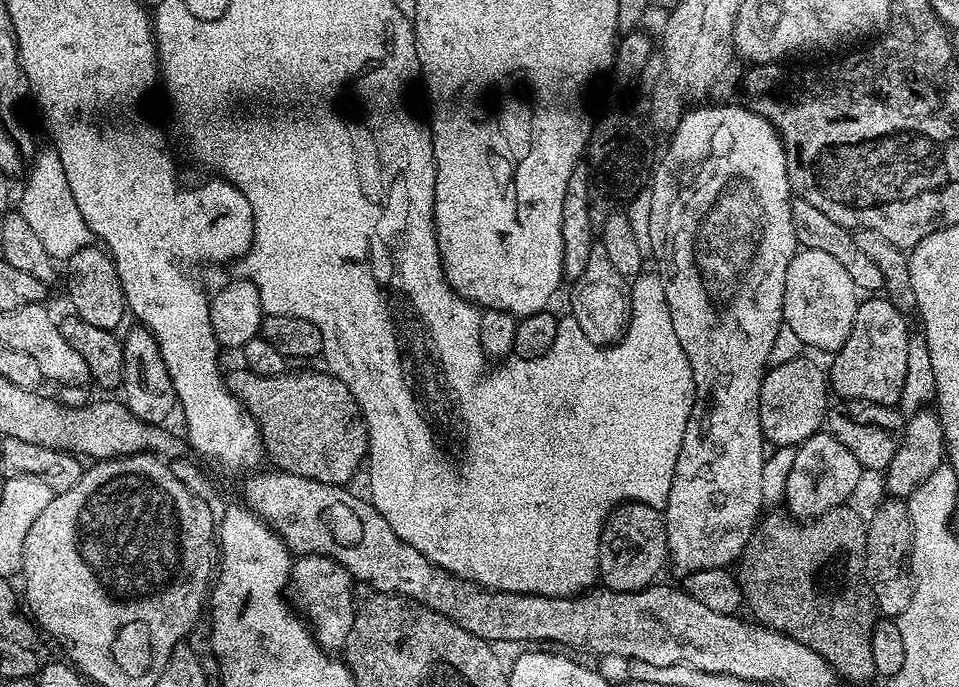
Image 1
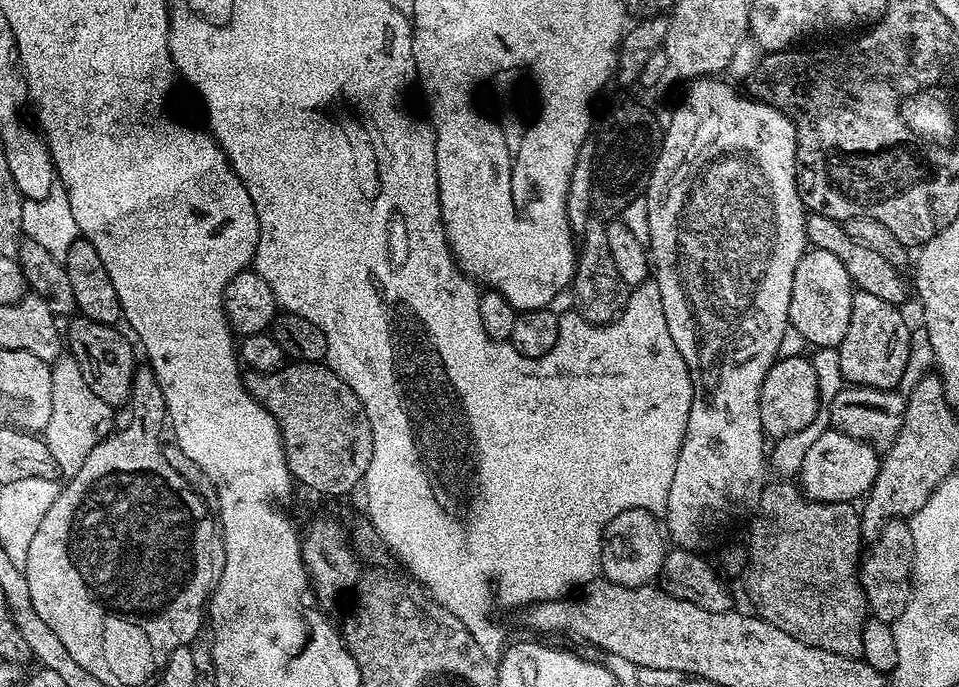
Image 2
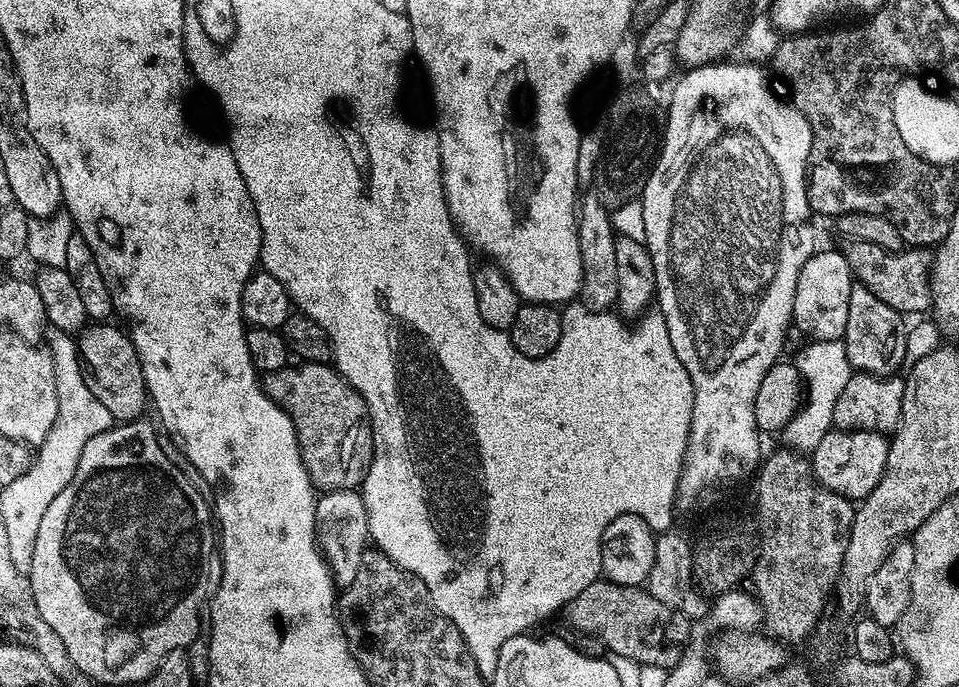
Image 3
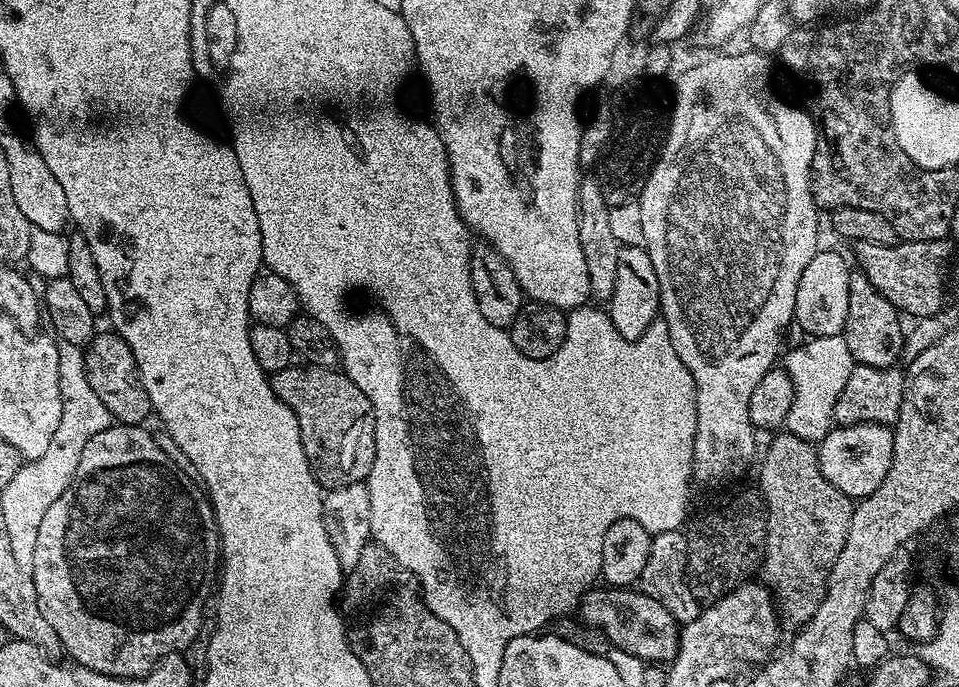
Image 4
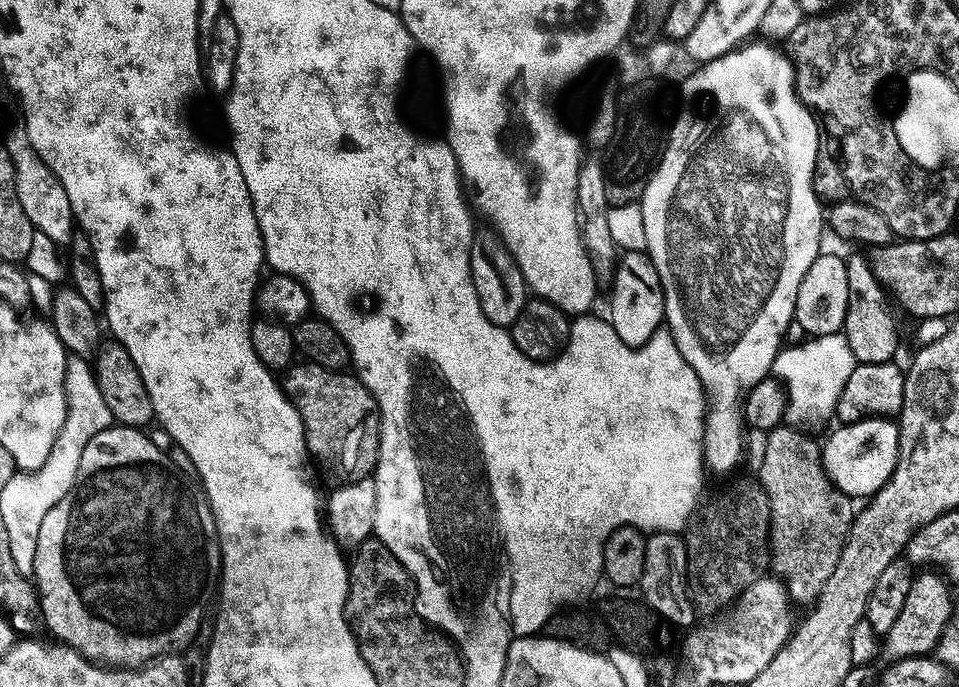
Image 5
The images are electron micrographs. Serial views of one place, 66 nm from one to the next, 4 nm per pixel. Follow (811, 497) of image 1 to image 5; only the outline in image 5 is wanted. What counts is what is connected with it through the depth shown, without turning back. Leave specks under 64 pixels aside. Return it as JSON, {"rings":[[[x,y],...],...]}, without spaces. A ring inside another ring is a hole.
{"rings":[[[892,418],[840,424],[829,434],[828,441],[823,441],[822,449],[824,469],[838,490],[853,498],[870,498],[896,470],[900,458],[900,426]]]}

